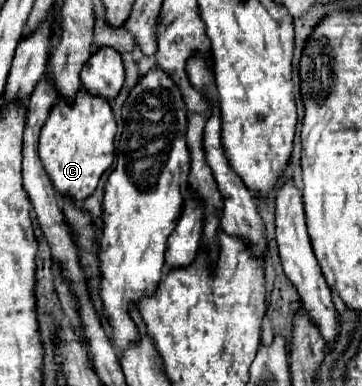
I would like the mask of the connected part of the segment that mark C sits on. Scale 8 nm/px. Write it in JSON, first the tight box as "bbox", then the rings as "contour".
{"bbox":[40,93,116,201],"contour":[[[76,93],[72,105],[58,101],[44,123],[40,133],[40,159],[46,173],[50,175],[54,187],[62,195],[70,195],[76,201],[84,201],[94,193],[102,173],[114,161],[114,137],[116,137],[116,119],[110,107],[110,101],[100,101],[100,97],[88,97],[88,93]]]}

